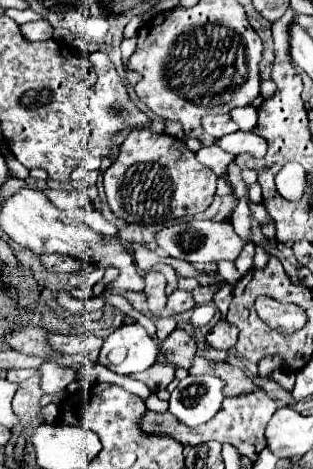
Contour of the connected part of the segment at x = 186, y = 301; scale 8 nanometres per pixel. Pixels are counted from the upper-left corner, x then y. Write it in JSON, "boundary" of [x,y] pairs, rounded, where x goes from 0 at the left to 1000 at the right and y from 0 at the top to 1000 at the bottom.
{"boundary":[[[559,616],[534,638],[534,659],[553,667],[585,667],[585,663],[604,663],[617,655],[623,655],[617,625],[604,625],[591,616]]]}

